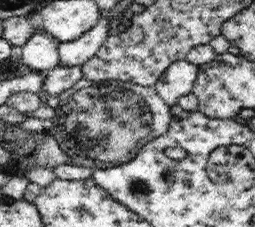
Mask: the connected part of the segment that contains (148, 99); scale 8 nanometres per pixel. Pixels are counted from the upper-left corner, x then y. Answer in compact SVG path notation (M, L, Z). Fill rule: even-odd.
M83 78L69 90L61 93L55 116L47 128L47 132L55 137L58 145L71 157L72 164L90 168L113 168L115 164L125 163L144 142L148 142L165 134L171 120L171 107L157 94L154 85L141 86L135 83L125 85L121 81L90 81Z

